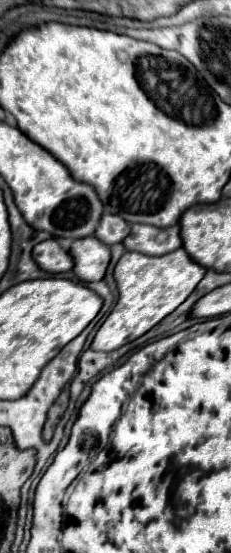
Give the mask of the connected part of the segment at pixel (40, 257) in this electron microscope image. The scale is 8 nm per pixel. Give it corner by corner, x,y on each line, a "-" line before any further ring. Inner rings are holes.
58,239
38,243
32,251
32,257
38,263
38,267
48,273
64,273
74,267
74,259
70,259
70,253
60,247

